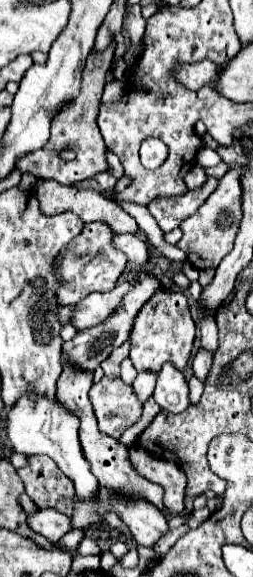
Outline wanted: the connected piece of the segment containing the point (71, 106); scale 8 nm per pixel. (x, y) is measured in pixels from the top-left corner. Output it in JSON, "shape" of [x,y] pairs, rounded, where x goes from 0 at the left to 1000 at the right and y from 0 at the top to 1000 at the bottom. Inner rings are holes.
{"shape":[[[439,75],[407,92],[352,92],[344,99],[344,113],[328,120],[328,151],[320,151],[320,165],[296,168],[281,179],[265,179],[202,210],[202,237],[186,244],[186,251],[170,251],[170,258],[146,258],[138,265],[107,265],[107,272],[75,276],[75,293],[99,300],[130,300],[138,307],[162,310],[217,310],[249,321],[289,321],[304,314],[328,310],[360,310],[375,307],[375,300],[415,296],[423,293],[423,279],[415,279],[415,244],[383,224],[383,196],[391,196],[391,182],[399,182],[399,165],[407,165],[407,151],[415,151],[415,133],[423,123],[439,116],[447,106],[447,85],[455,75]],[[233,262],[296,262],[296,276],[289,279],[257,279],[241,276]]]}

